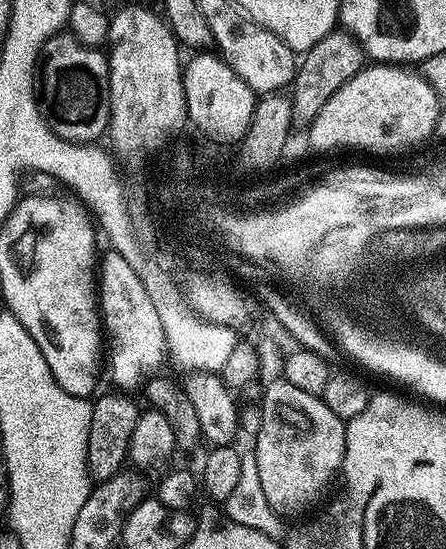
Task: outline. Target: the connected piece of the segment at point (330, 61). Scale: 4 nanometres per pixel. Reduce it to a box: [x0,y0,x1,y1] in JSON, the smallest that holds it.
[290,30,364,123]

